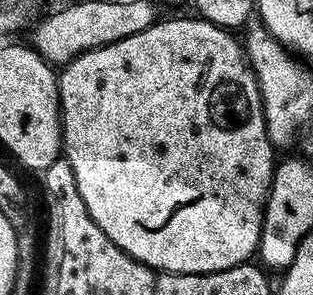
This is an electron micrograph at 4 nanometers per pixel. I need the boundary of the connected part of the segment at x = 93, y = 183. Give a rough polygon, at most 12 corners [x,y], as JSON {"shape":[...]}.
{"shape":[[199,16],[59,71],[86,212],[155,270],[259,251],[278,158]]}

